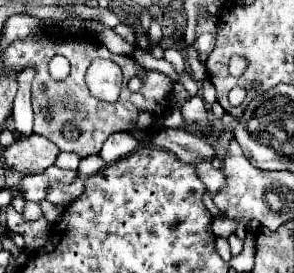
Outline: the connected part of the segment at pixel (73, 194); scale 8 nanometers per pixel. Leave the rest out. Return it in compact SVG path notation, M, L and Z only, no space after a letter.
M78 177L74 185L58 185L52 187L48 193L48 201L52 201L54 205L64 205L68 207L74 199L78 199L78 195L84 191L84 177Z

